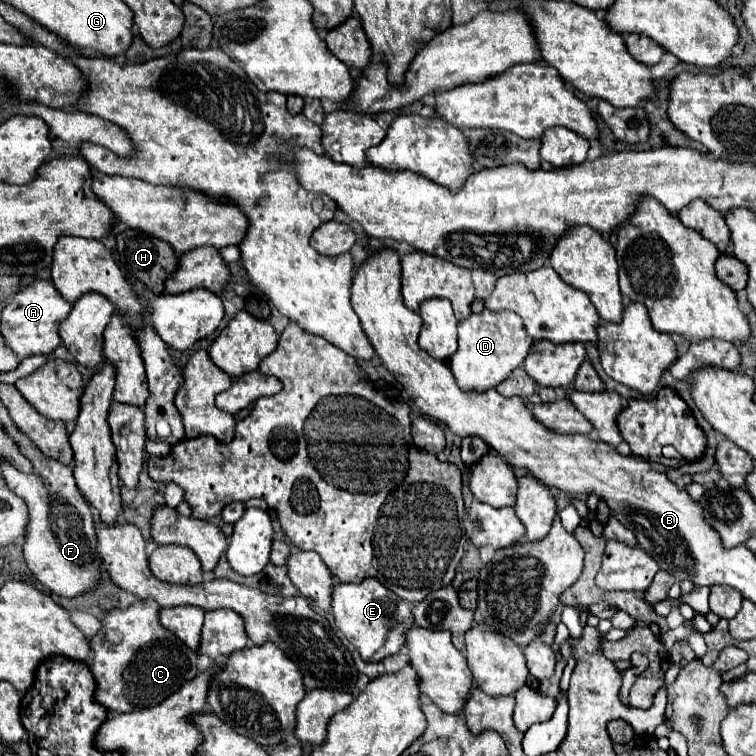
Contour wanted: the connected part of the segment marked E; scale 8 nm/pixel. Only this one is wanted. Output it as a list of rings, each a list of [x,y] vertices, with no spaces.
[[[367,577],[361,583],[335,583],[331,611],[339,631],[359,649],[365,661],[381,661],[405,645],[405,629],[413,625],[411,607],[377,579]]]

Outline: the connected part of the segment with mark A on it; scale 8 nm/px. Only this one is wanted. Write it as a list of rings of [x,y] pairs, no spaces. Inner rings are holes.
[[[39,279],[33,281],[31,285],[23,287],[3,309],[1,315],[1,333],[7,341],[7,345],[19,355],[19,357],[29,357],[29,355],[45,355],[51,353],[59,343],[61,337],[57,333],[59,323],[67,317],[71,311],[71,303],[65,301],[53,287],[51,281]]]

